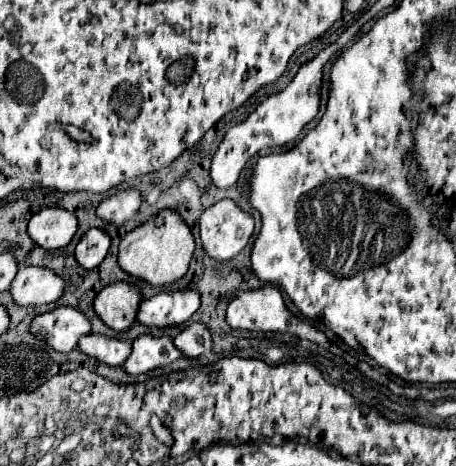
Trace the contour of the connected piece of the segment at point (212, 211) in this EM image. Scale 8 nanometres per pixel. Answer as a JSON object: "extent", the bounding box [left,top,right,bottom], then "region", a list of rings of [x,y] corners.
{"extent":[200,199,254,261],"region":[[[228,199],[208,207],[200,217],[202,249],[214,261],[236,257],[250,241],[252,231],[254,219]]]}

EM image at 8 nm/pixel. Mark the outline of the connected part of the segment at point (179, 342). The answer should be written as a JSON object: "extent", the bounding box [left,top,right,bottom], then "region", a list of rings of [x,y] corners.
{"extent":[174,323,212,361],"region":[[[196,323],[196,325],[186,327],[180,335],[176,335],[174,345],[184,357],[194,361],[212,349],[212,337],[210,337],[210,331],[206,325]]]}

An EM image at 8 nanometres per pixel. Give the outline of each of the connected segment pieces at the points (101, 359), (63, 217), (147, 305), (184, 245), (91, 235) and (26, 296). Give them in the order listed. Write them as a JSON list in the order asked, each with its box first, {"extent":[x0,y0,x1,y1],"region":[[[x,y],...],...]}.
[{"extent":[76,335,130,367],"region":[[[84,335],[78,341],[76,349],[96,359],[98,363],[104,363],[108,367],[120,367],[128,357],[130,341],[110,339],[110,337],[100,337],[100,335]]]},{"extent":[28,207,78,251],"region":[[[56,207],[40,209],[36,215],[32,215],[28,223],[28,237],[34,241],[34,245],[56,251],[64,249],[70,239],[74,237],[78,227],[78,221],[72,213]]]},{"extent":[136,291,200,327],"region":[[[196,291],[158,293],[152,299],[140,303],[136,323],[146,327],[176,327],[186,323],[200,307],[200,295]]]},{"extent":[118,211,194,287],"region":[[[170,211],[164,215],[164,225],[154,225],[154,221],[148,221],[134,231],[130,231],[118,247],[118,267],[132,275],[138,281],[144,281],[150,287],[166,287],[188,271],[188,263],[194,253],[194,237],[188,229],[188,225],[178,217],[178,213]]]},{"extent":[74,229,110,271],"region":[[[90,229],[82,235],[80,243],[74,249],[76,263],[86,271],[96,269],[106,257],[108,247],[110,247],[110,237],[100,229]]]},{"extent":[8,267,64,307],"region":[[[22,267],[8,291],[12,301],[20,307],[42,307],[54,303],[62,295],[64,281],[50,269]]]}]

